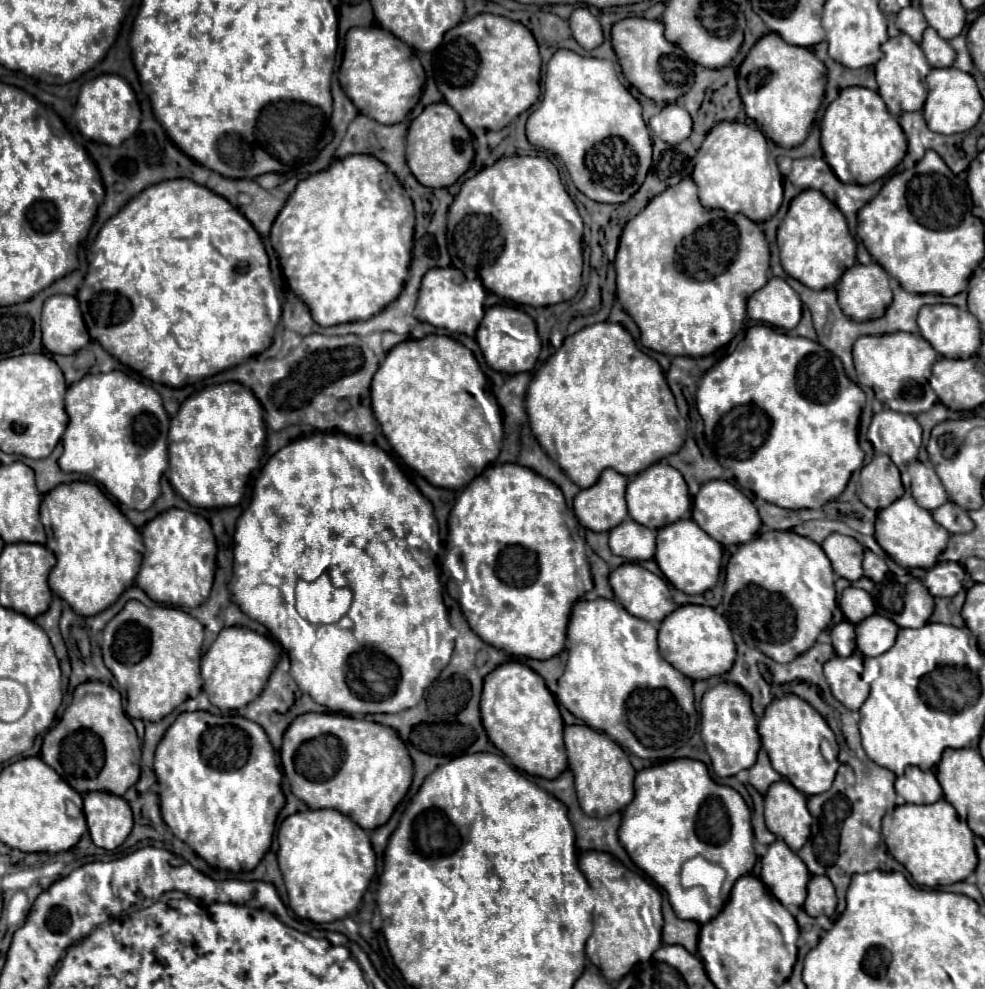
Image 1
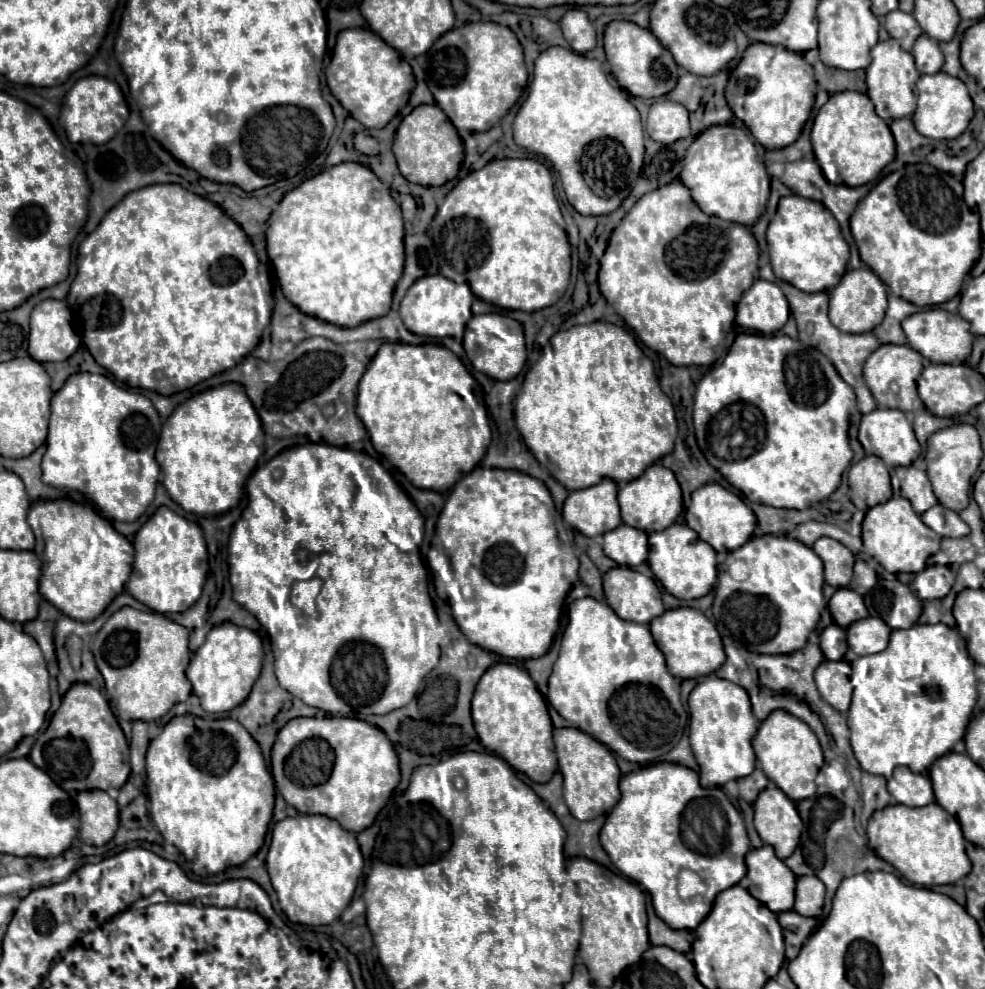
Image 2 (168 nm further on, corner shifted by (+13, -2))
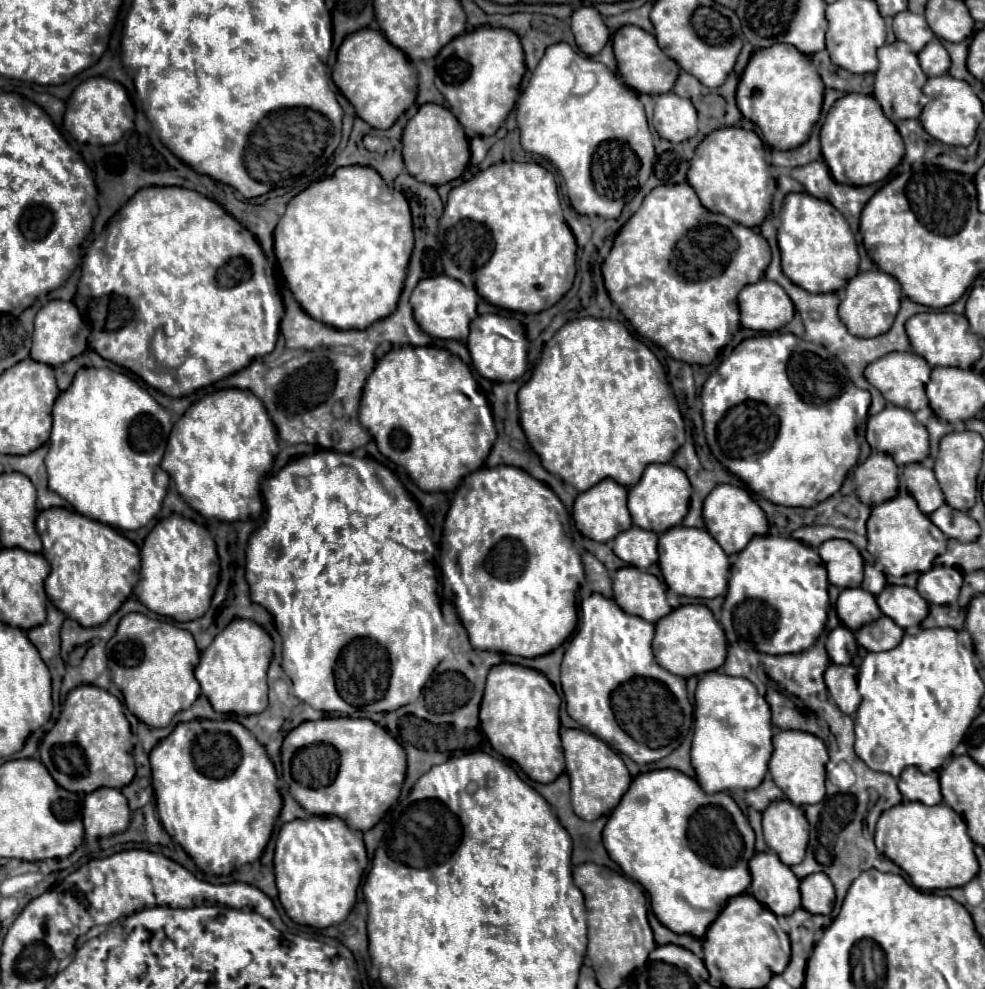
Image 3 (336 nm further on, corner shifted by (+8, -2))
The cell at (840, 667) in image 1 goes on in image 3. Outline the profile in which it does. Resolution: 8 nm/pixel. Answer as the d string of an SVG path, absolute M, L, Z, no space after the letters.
M831 664L825 670L825 684L831 700L845 714L855 714L861 696L857 692L857 668L855 666L839 666Z

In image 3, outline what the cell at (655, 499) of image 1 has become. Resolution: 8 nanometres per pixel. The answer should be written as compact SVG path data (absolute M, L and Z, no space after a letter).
M649 464L643 478L629 488L627 508L635 526L661 534L683 522L689 510L689 496L691 496L691 484L685 472L681 472L681 468L673 464Z

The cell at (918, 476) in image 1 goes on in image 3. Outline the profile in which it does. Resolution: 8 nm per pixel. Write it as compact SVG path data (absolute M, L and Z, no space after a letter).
M909 464L900 477L900 484L905 484L907 490L919 504L921 512L931 514L941 504L945 504L943 492L933 476L933 470L923 464Z

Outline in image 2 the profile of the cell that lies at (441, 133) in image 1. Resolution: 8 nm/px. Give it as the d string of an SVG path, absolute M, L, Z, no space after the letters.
M416 106L398 126L396 140L394 140L394 156L400 168L400 174L414 184L420 186L442 186L448 180L454 180L460 162L464 158L462 152L462 140L454 128L454 124L448 120L448 116L442 112L440 106Z

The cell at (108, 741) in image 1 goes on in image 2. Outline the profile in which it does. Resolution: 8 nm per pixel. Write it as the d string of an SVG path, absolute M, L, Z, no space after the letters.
M72 684L48 728L32 746L30 760L66 792L120 788L130 774L128 741L104 694L90 684Z

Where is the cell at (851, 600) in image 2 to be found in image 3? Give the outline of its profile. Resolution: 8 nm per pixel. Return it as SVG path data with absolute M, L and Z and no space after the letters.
M847 588L839 594L836 603L829 607L834 607L840 620L840 625L847 626L849 630L859 630L863 624L869 624L881 616L881 610L877 608L875 596L871 592L865 592L863 588Z

